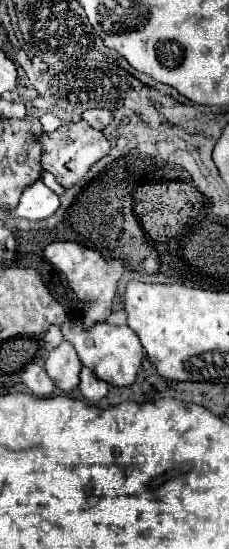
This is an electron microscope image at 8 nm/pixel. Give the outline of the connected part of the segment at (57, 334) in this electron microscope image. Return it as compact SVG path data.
M52 325L44 335L43 341L46 341L52 348L57 347L63 340L62 332L59 326Z

